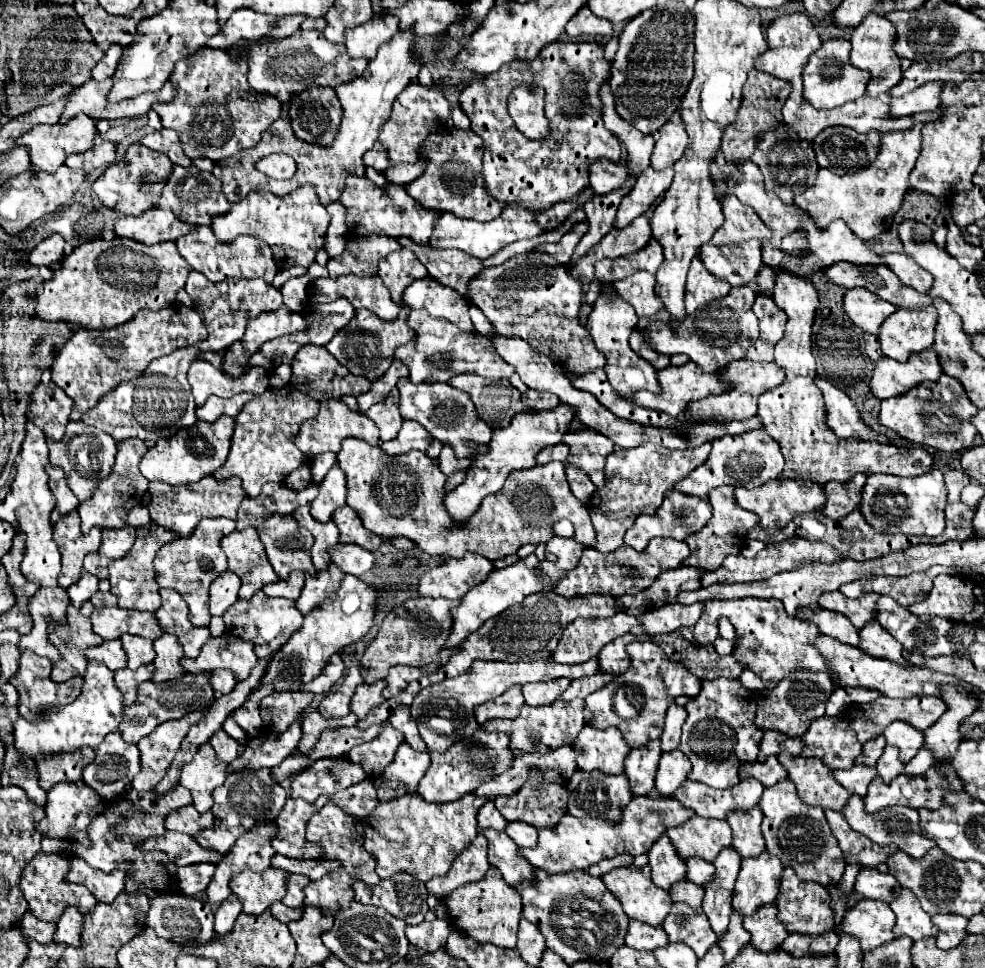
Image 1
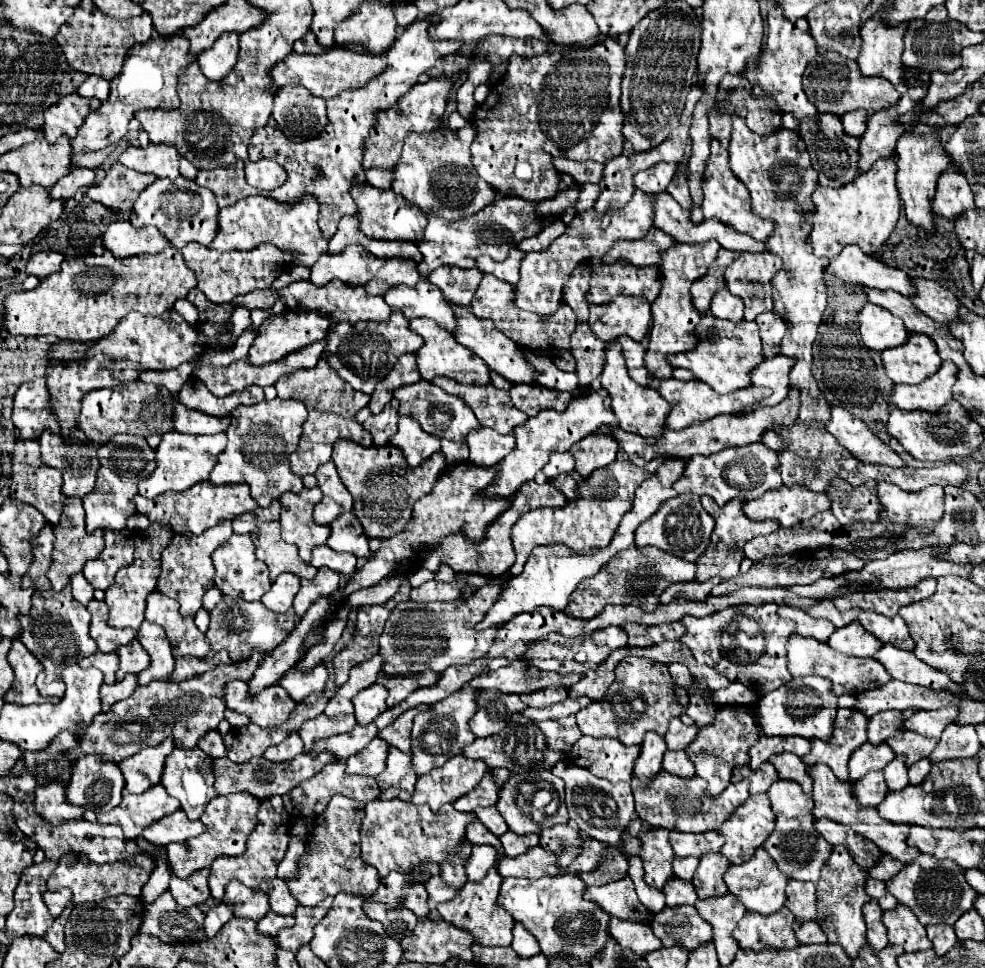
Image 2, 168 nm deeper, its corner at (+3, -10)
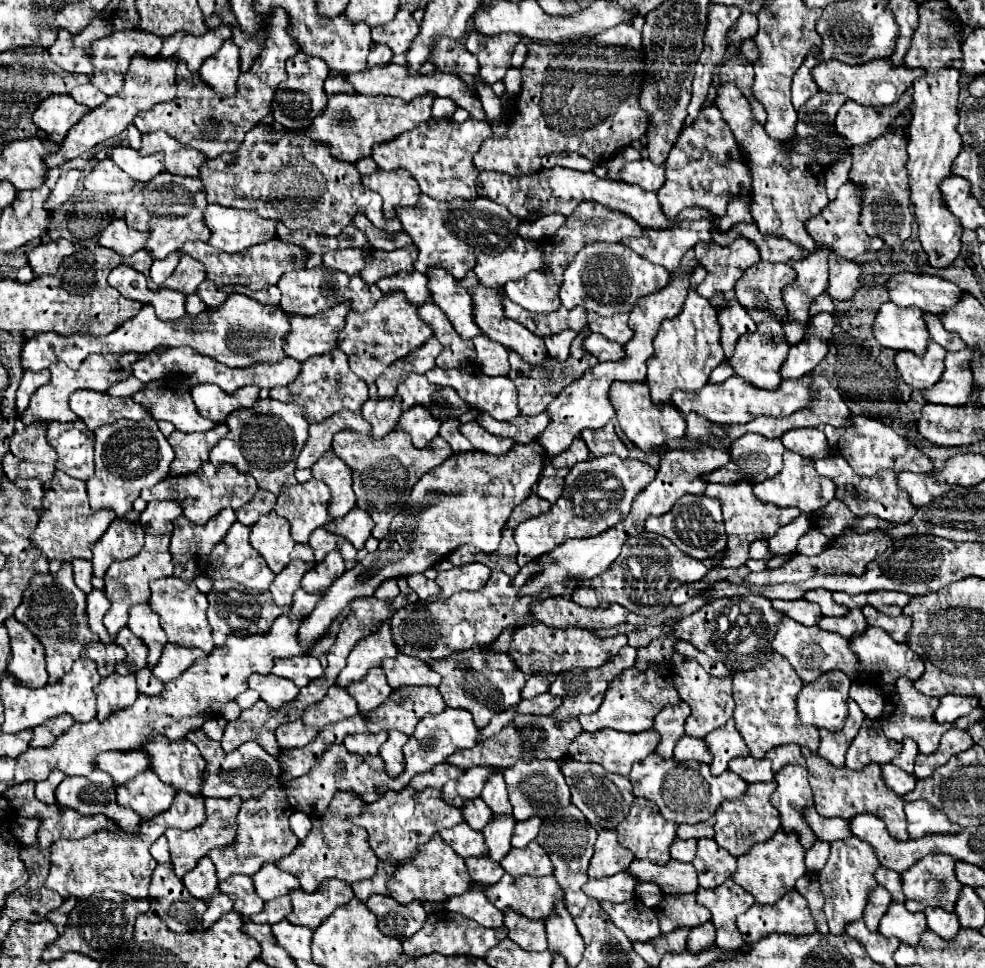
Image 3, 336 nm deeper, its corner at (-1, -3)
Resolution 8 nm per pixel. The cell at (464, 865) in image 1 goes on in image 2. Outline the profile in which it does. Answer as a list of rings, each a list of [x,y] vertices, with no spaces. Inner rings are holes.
[[[473,845],[473,853],[465,867],[469,881],[481,881],[495,863],[497,863],[497,849],[489,845]]]

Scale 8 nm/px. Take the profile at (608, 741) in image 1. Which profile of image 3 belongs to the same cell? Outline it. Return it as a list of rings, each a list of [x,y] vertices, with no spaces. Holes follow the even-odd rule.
[[[599,730],[593,734],[583,732],[581,736],[577,736],[577,740],[573,740],[573,744],[569,746],[569,756],[573,756],[575,760],[581,760],[581,762],[601,764],[607,772],[617,772],[621,776],[629,776],[631,766],[637,760],[643,760],[645,756],[649,756],[655,746],[657,746],[657,732],[653,732],[653,730],[639,732],[639,734],[627,734],[627,732],[617,732],[617,730]]]

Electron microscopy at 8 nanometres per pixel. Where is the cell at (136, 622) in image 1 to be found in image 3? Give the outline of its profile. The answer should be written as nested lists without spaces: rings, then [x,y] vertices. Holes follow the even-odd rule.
[[[93,590],[87,594],[87,620],[89,620],[89,628],[91,632],[99,634],[103,644],[111,644],[115,642],[115,636],[111,636],[107,632],[107,628],[103,626],[103,616],[109,610],[109,600],[105,596],[103,590]]]

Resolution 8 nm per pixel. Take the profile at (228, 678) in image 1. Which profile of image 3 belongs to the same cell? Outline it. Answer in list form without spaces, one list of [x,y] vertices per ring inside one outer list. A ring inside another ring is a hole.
[[[253,674],[253,676],[249,676],[247,686],[251,690],[257,690],[261,700],[271,710],[281,708],[283,704],[295,700],[295,696],[299,694],[299,688],[291,680],[285,680],[275,674]]]

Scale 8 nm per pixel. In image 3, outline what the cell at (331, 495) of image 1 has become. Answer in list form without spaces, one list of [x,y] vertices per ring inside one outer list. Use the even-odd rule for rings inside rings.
[[[327,452],[325,456],[321,456],[321,460],[317,460],[311,472],[313,472],[313,478],[323,480],[331,490],[331,500],[327,504],[329,516],[331,518],[345,516],[355,506],[349,466],[345,466],[343,460],[339,460],[333,452]]]

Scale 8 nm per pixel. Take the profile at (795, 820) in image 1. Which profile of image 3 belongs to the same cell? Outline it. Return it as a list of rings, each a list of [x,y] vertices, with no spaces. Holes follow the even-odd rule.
[[[785,766],[775,774],[777,790],[771,796],[771,804],[781,814],[781,828],[785,832],[795,832],[801,840],[801,846],[809,850],[817,836],[809,828],[803,810],[813,806],[813,794],[807,780],[807,768],[803,766]]]

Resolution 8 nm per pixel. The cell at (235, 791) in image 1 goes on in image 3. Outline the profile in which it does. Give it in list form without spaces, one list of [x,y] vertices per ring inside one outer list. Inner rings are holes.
[[[233,796],[233,798],[205,798],[205,810],[207,810],[207,820],[189,830],[189,832],[181,832],[181,830],[169,830],[165,832],[167,840],[169,840],[169,850],[171,850],[171,862],[173,862],[173,870],[175,874],[181,878],[185,872],[193,870],[197,866],[197,862],[207,856],[209,850],[213,848],[223,848],[233,844],[233,838],[237,836],[237,812],[241,808],[241,798]]]

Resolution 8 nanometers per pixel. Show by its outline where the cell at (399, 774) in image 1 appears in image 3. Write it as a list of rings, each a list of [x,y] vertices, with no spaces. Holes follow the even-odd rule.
[[[389,732],[387,742],[381,746],[379,756],[385,762],[385,770],[391,778],[397,778],[403,770],[405,770],[405,760],[403,760],[403,746],[409,740],[409,736],[401,734],[401,732]]]

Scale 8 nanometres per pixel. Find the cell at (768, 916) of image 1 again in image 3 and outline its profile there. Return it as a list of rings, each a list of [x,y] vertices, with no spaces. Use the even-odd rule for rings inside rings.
[[[797,890],[795,892],[787,892],[777,904],[757,904],[755,902],[745,914],[737,916],[737,928],[741,930],[743,940],[747,944],[757,942],[761,936],[771,934],[771,932],[795,934],[795,936],[799,936],[799,934],[813,934],[815,932],[815,924],[813,924],[813,918],[809,916],[805,898]]]

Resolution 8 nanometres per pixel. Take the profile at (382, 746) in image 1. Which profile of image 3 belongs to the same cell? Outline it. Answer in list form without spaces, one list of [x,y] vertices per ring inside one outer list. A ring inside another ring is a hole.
[[[363,732],[363,734],[347,736],[343,744],[345,744],[345,748],[347,748],[351,754],[375,756],[375,754],[379,754],[379,748],[381,748],[381,744],[383,744],[385,740],[387,740],[387,734],[385,734],[385,732],[377,732],[377,734]]]

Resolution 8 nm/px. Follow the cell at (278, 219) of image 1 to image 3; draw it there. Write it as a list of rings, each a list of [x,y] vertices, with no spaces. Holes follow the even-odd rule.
[[[209,204],[205,210],[205,224],[209,224],[211,230],[209,244],[223,252],[241,252],[277,236],[277,220],[261,218],[257,210]]]

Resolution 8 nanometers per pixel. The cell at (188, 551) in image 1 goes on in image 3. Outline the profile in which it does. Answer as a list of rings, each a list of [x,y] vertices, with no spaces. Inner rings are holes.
[[[225,508],[225,512],[213,516],[213,520],[209,520],[209,524],[189,524],[189,520],[185,520],[185,516],[179,516],[175,520],[175,528],[173,528],[173,536],[171,536],[171,556],[173,556],[173,576],[181,578],[185,582],[193,582],[199,574],[203,574],[207,570],[207,560],[209,560],[209,552],[223,540],[225,532],[231,528],[231,524],[235,522],[235,512],[231,508]]]

